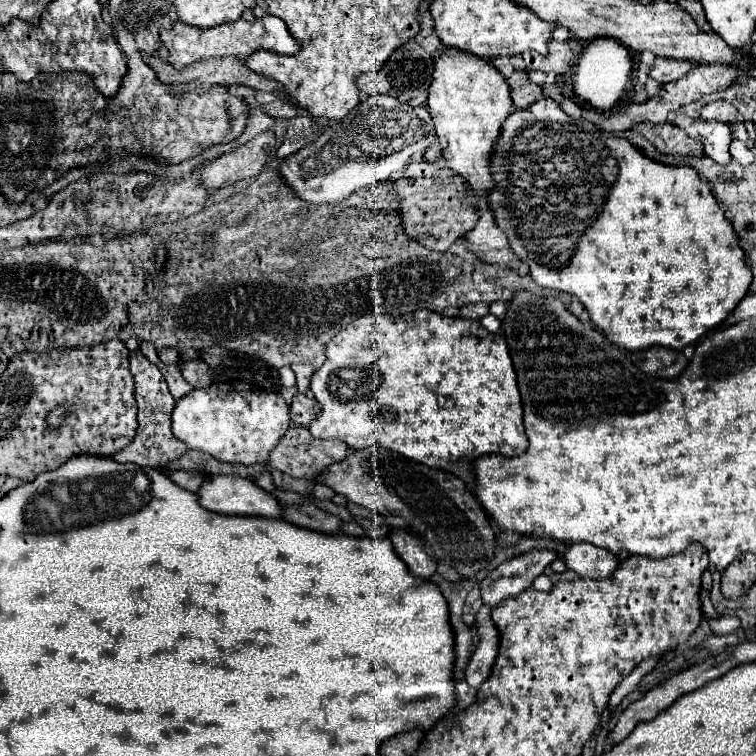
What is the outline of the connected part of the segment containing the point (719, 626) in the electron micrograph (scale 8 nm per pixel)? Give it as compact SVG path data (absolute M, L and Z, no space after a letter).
M713 617L713 619L705 618L708 623L711 623L711 629L717 635L731 635L737 629L741 629L741 621L737 617Z

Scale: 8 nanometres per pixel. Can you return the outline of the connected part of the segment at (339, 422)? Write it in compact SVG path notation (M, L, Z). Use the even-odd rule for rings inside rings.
M419 309L417 313L407 313L401 317L391 317L391 315L379 315L379 313L367 313L361 315L359 319L351 321L341 333L337 333L325 347L325 363L321 369L317 369L311 377L311 391L315 399L321 405L319 417L309 425L309 431L317 439L339 439L347 443L351 449L365 449L365 447L385 447L391 451L397 451L417 463L425 463L429 467L437 467L449 473L457 473L465 481L469 479L469 463L485 453L499 453L505 457L521 455L527 449L527 437L523 431L523 409L521 409L521 397L517 389L517 377L513 371L511 355L507 349L505 339L501 333L489 333L483 329L477 321L473 319L463 319L463 317L445 317L439 313L429 313L425 309Z

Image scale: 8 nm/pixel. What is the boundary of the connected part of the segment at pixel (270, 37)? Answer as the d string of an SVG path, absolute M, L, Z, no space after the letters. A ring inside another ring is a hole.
M265 15L263 19L257 19L253 23L245 19L237 19L225 25L209 27L209 29L197 29L193 25L185 25L183 21L173 21L171 29L161 33L163 45L169 49L169 63L175 69L183 69L195 61L203 61L209 57L223 57L223 55L233 55L233 57L249 57L249 53L267 49L275 51L281 55L293 55L299 51L297 41L293 41L293 35L289 33L285 21L273 15ZM263 21L263 23L261 23Z

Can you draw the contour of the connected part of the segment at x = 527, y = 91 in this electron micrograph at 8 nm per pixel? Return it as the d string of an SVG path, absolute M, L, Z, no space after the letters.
M515 71L515 73L507 79L507 83L509 83L509 87L511 87L511 97L513 97L515 109L525 109L525 107L529 107L533 101L543 99L541 87L529 81L527 71Z

